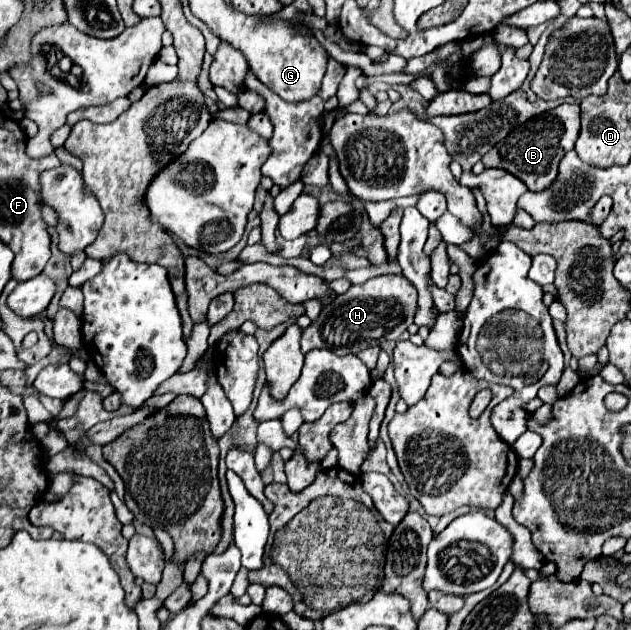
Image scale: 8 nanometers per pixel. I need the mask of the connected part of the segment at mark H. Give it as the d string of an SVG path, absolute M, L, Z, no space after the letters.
M401 275L373 277L363 285L351 285L347 293L339 295L331 307L319 313L315 325L309 325L301 335L303 355L311 349L327 349L335 355L357 355L381 341L397 341L403 331L413 323L417 305L415 287Z

